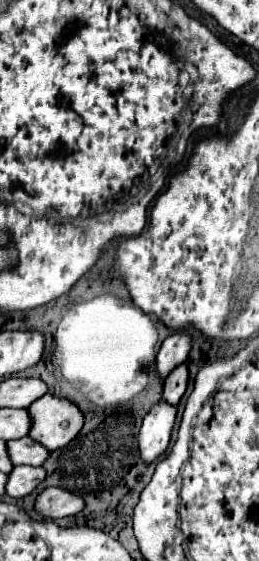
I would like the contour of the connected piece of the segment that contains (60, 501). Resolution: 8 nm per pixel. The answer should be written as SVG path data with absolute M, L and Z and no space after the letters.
M45 488L33 504L35 512L45 518L65 518L83 510L83 498L61 488Z

